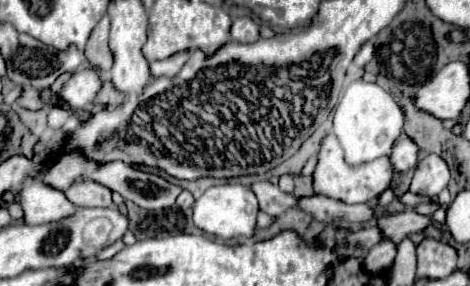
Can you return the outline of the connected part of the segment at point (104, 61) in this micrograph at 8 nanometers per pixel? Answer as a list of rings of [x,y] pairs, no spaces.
[[[103,16],[95,30],[91,32],[85,46],[87,60],[99,70],[111,70],[113,56],[109,50],[109,16]]]

